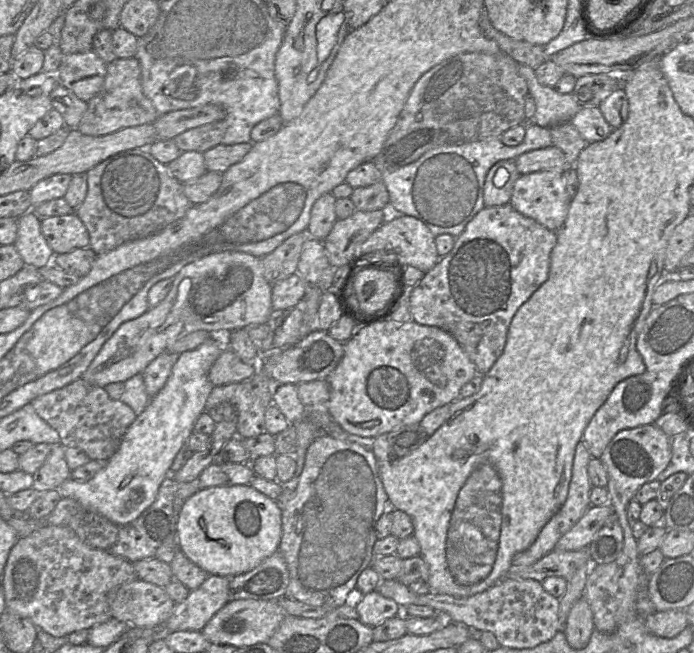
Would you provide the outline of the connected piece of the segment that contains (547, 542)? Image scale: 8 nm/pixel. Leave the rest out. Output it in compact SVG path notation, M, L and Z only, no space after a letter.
M580 440L575 449L572 477L570 480L568 495L565 502L544 525L532 545L526 550L519 552L513 556L511 560L512 567L532 565L543 556L552 552L558 540L575 525L575 523L585 514L587 509L591 506L590 490L592 488L592 483L588 475L588 463L591 457L592 456L589 453L585 443Z

